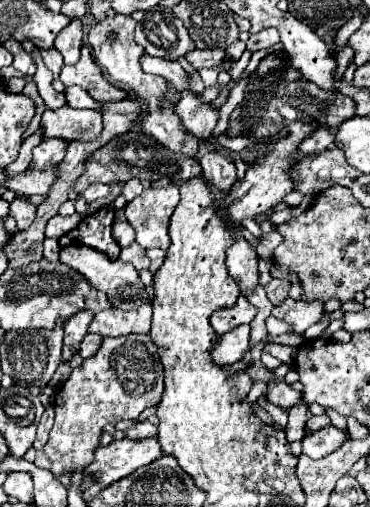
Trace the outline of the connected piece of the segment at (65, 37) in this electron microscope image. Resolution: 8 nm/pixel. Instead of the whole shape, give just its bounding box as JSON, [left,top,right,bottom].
[55,18,81,64]

